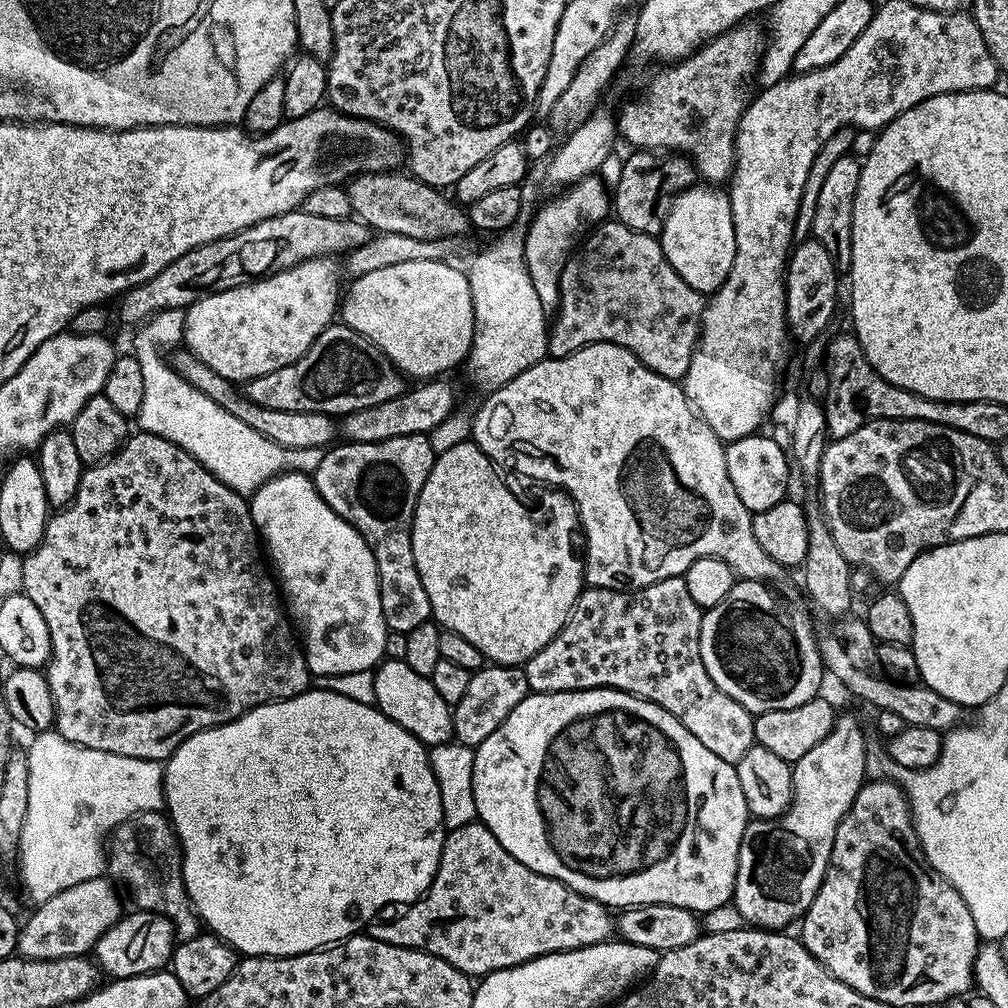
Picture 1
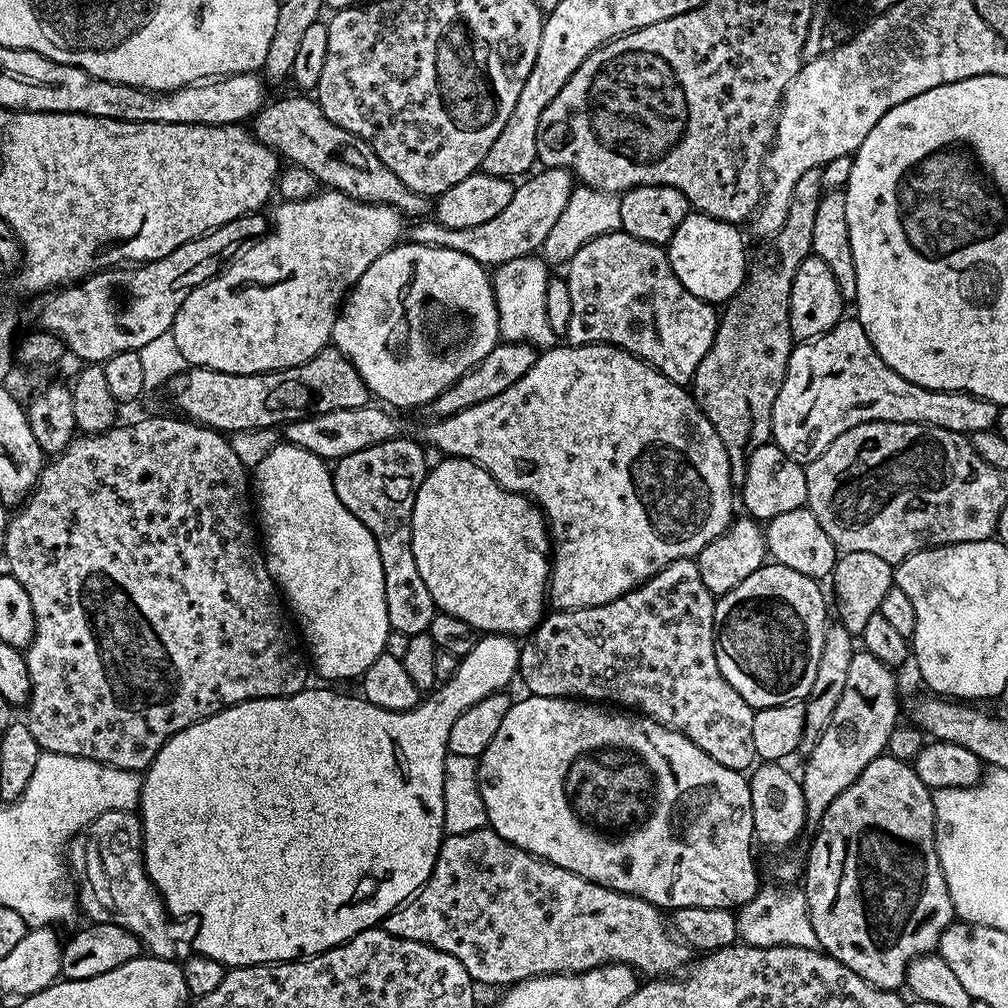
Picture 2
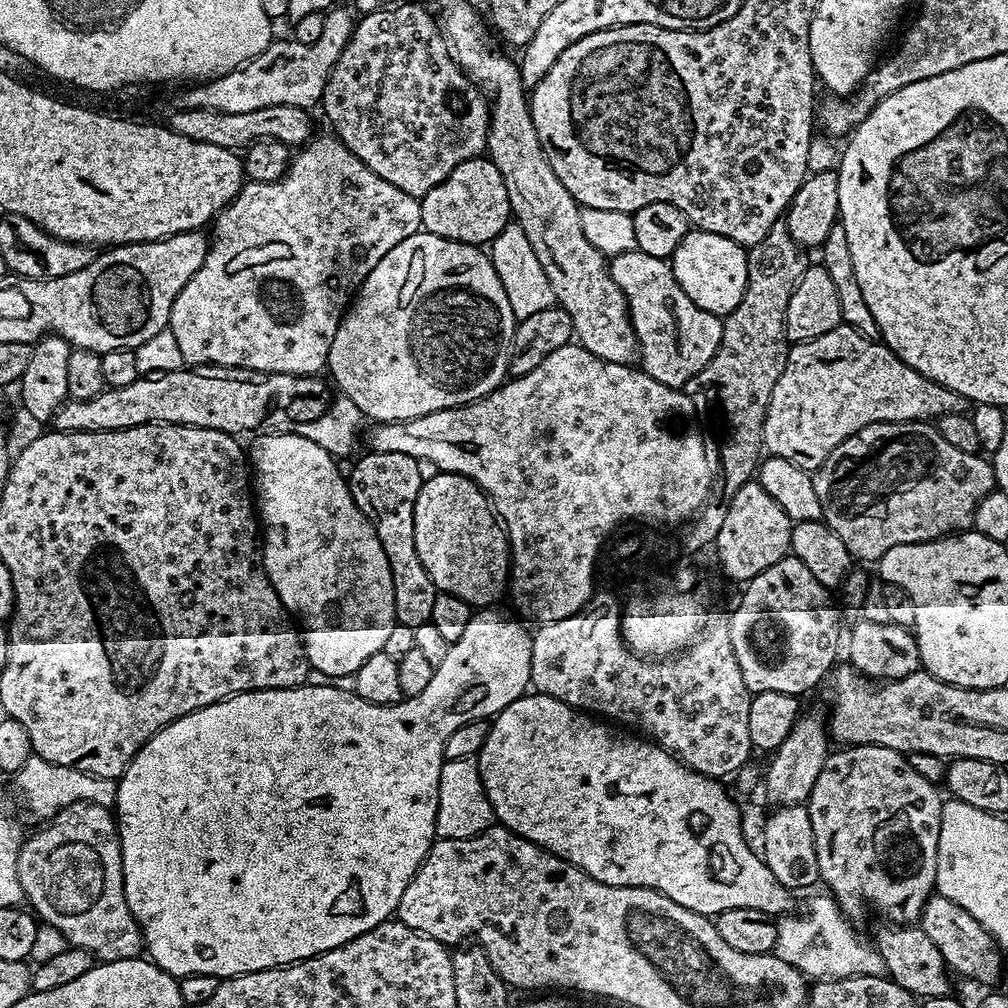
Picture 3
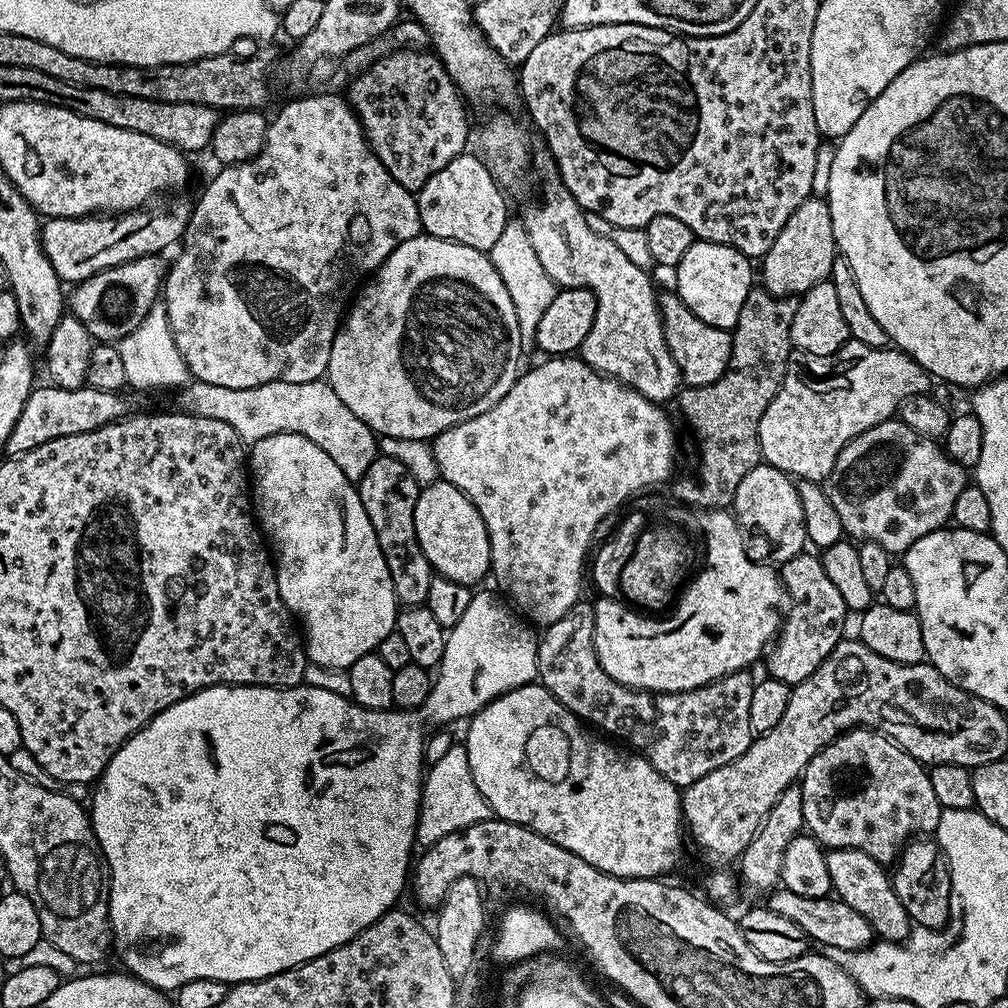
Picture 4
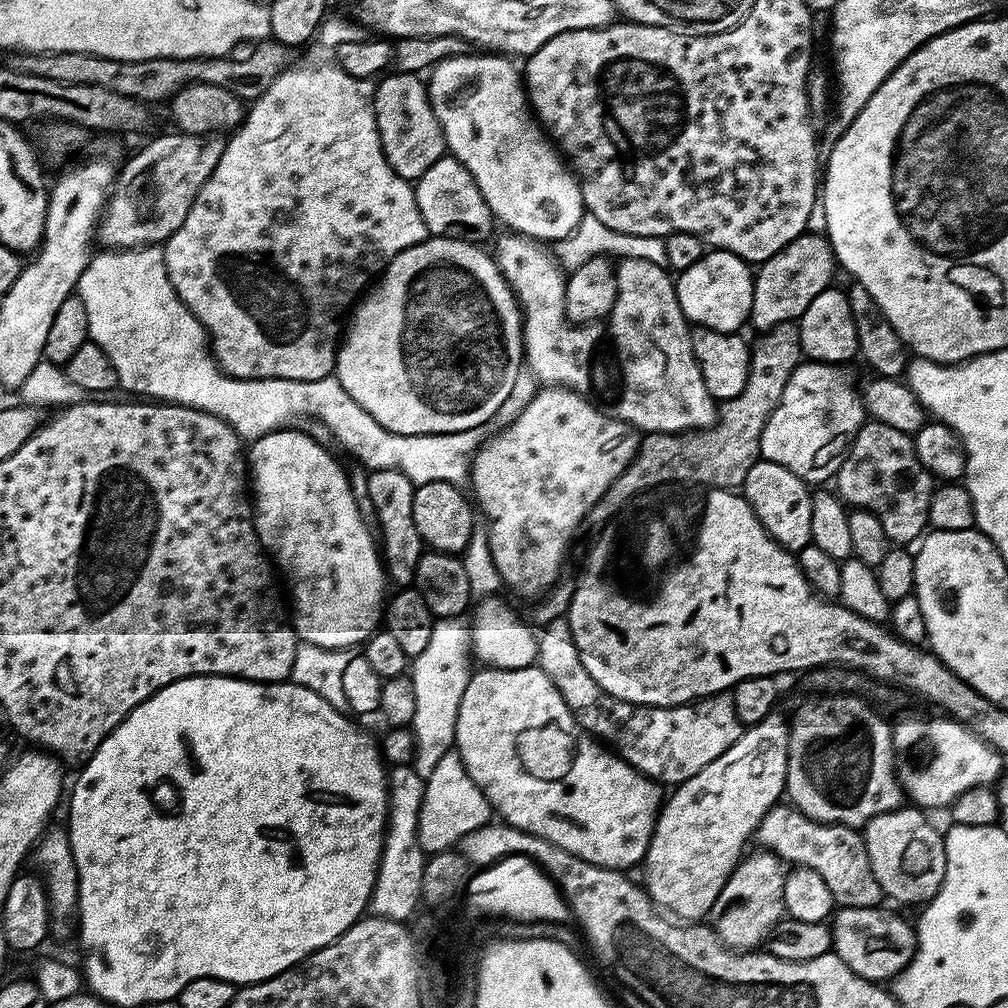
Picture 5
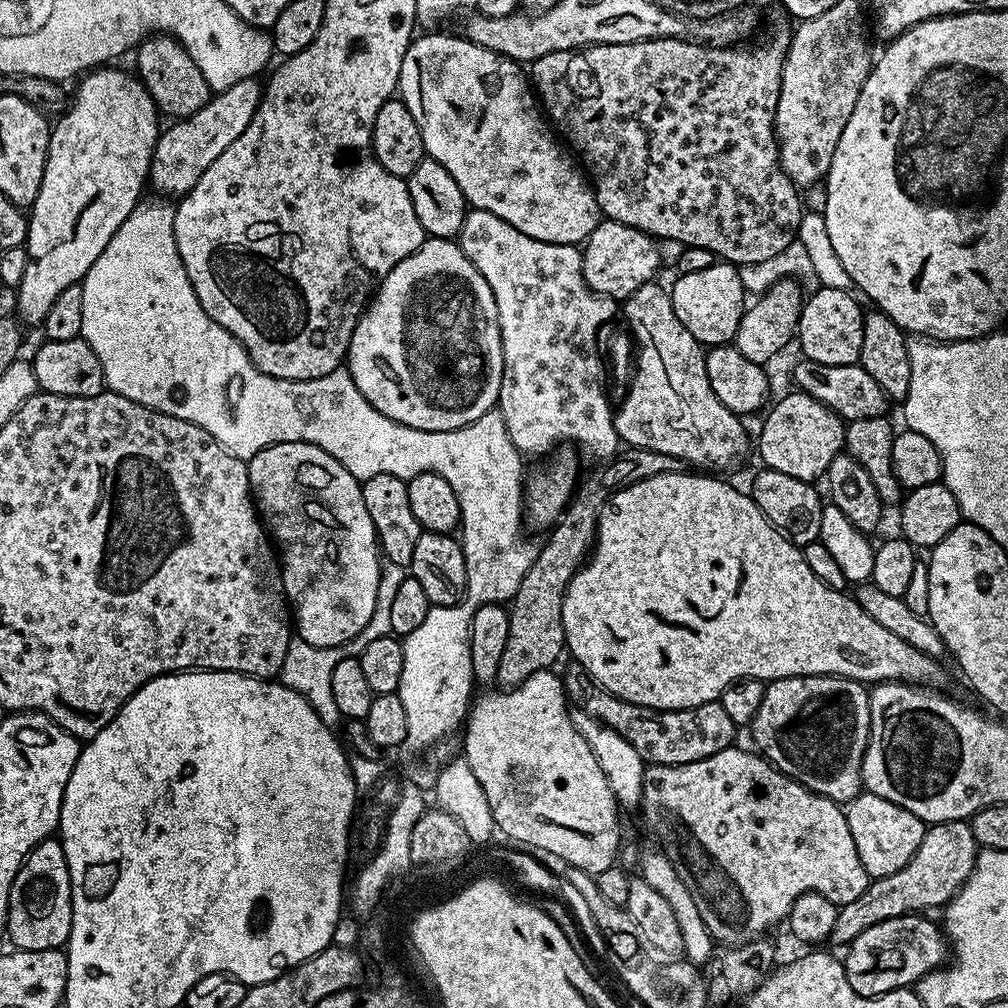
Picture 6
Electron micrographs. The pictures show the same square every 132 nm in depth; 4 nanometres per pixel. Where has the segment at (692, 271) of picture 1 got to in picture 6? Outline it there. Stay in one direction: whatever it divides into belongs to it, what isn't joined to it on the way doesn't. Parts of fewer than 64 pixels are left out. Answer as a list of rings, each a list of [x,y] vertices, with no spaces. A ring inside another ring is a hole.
[[[709,262],[706,270],[685,276],[677,275],[675,279],[670,284],[670,295],[678,322],[682,322],[682,326],[694,334],[701,346],[732,344],[746,307],[746,291],[739,267],[727,262]]]

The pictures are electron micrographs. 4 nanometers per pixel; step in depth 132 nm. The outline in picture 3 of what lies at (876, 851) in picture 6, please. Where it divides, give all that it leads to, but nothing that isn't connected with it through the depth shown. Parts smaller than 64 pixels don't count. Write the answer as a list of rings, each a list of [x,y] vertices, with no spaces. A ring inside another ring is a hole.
[[[933,894],[922,910],[918,926],[938,946],[938,954],[942,954],[944,963],[953,973],[961,972],[964,976],[973,976],[980,984],[992,986],[1000,976],[1001,945],[980,925],[962,906],[950,902],[950,898]]]

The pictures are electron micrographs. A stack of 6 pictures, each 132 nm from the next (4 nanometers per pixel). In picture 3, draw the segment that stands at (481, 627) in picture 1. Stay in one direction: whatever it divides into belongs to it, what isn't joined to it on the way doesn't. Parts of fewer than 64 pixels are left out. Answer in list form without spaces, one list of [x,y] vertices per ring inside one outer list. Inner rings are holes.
[[[440,471],[434,478],[430,478],[429,480],[423,481],[420,485],[420,489],[418,490],[418,498],[414,502],[414,546],[416,547],[416,553],[418,554],[418,558],[422,558],[422,566],[426,566],[426,574],[430,574],[430,578],[434,582],[434,586],[436,587],[437,593],[445,592],[446,594],[454,594],[458,598],[462,598],[465,600],[467,604],[471,604],[473,606],[479,606],[479,604],[484,604],[480,606],[492,606],[492,603],[495,602],[496,599],[499,598],[500,595],[505,595],[506,589],[510,584],[510,553],[508,550],[508,538],[507,535],[488,499],[485,496],[484,491],[481,490],[479,486],[476,485],[470,478],[466,478],[462,474],[454,474],[453,472],[442,472]]]

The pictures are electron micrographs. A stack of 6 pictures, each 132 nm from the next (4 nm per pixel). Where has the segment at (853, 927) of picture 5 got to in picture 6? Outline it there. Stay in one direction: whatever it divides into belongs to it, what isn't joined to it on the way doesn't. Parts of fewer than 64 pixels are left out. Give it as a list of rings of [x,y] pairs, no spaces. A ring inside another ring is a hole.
[[[924,914],[899,916],[870,930],[862,930],[858,938],[847,945],[848,957],[843,957],[844,971],[848,974],[850,986],[863,996],[881,996],[895,988],[906,988],[923,980],[927,972],[934,972],[945,963],[946,936],[939,923],[931,924]]]

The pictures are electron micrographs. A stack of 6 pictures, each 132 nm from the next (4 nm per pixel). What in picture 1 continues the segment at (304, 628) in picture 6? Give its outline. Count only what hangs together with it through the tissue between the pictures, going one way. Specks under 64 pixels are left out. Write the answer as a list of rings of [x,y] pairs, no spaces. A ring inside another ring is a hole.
[[[289,470],[270,478],[252,493],[250,507],[267,559],[278,577],[287,611],[302,633],[309,673],[318,677],[358,674],[358,670],[373,671],[385,659],[384,647],[389,631],[382,618],[380,579],[374,554],[362,534],[326,506],[322,494],[318,494],[315,479],[307,472]]]

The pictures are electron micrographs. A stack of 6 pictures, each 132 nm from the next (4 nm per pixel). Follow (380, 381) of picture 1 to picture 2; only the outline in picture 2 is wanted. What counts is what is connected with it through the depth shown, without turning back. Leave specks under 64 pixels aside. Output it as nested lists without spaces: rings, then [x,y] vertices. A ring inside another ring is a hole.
[[[334,346],[324,348],[297,368],[284,368],[280,372],[235,376],[192,366],[179,377],[179,384],[180,389],[176,392],[179,411],[187,419],[203,424],[205,428],[214,428],[221,434],[249,432],[255,428],[275,429],[303,416],[343,408],[362,408],[370,400],[366,382]]]

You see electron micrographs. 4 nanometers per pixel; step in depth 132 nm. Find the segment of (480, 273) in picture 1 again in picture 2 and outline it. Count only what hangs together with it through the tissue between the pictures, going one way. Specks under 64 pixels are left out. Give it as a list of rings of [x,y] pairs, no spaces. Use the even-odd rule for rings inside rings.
[[[536,254],[511,259],[510,262],[497,265],[492,274],[492,288],[496,309],[499,312],[500,336],[505,343],[527,343],[540,350],[547,350],[557,345],[558,337],[550,330],[549,319],[546,318],[546,294],[549,279],[549,267],[543,258]]]

